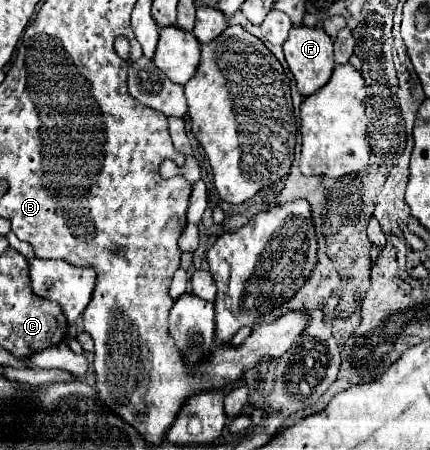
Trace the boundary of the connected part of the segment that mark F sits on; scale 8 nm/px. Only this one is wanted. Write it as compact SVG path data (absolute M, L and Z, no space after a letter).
M305 25L291 27L289 37L283 43L283 51L285 51L287 65L297 81L297 89L301 95L307 97L307 95L315 93L317 89L321 89L329 81L333 67L335 67L335 63L333 63L333 39L321 27L305 27Z

